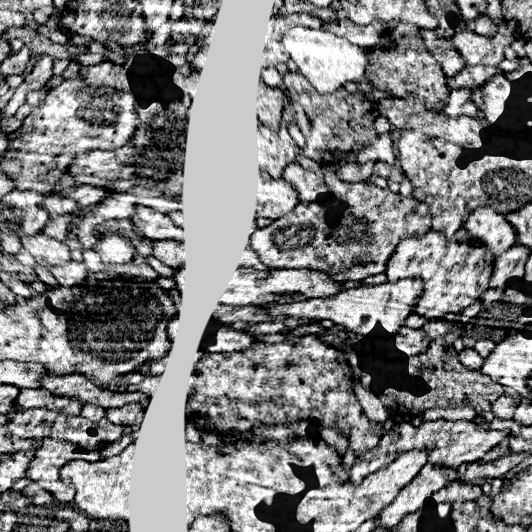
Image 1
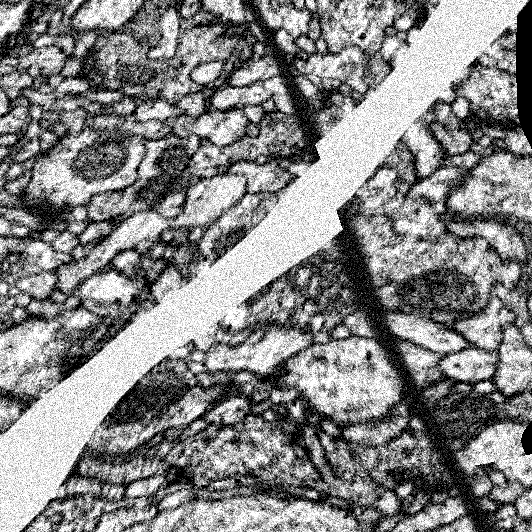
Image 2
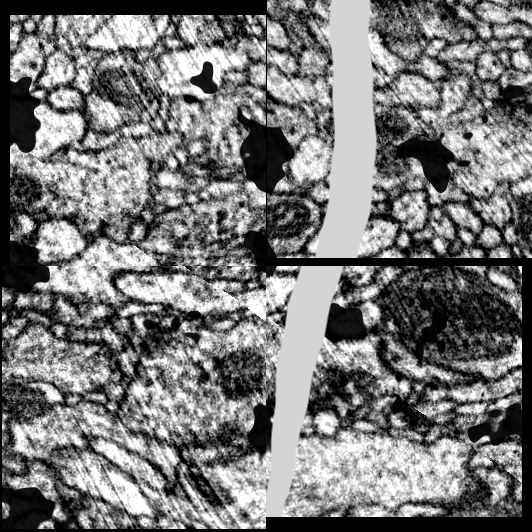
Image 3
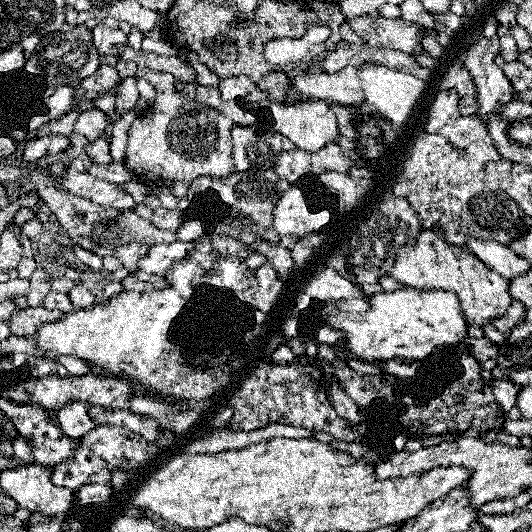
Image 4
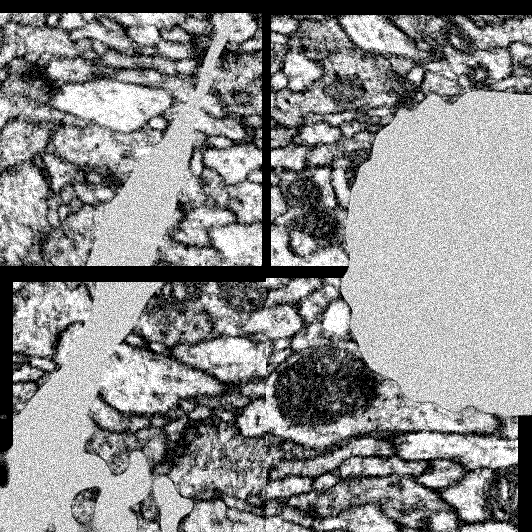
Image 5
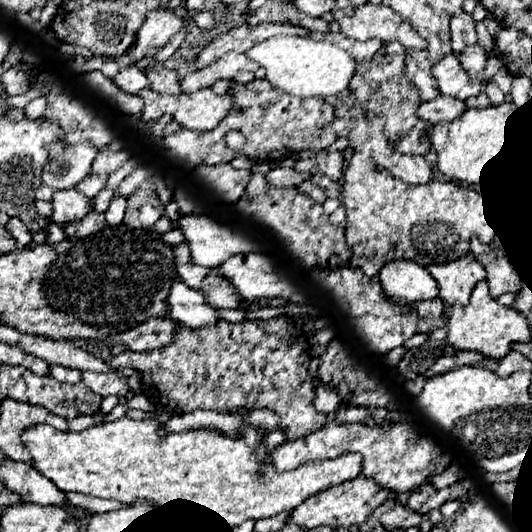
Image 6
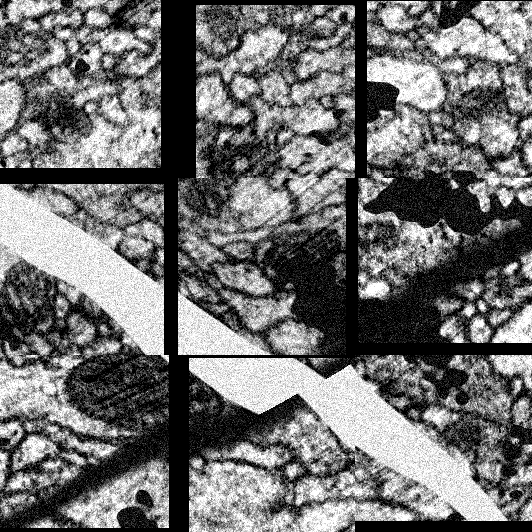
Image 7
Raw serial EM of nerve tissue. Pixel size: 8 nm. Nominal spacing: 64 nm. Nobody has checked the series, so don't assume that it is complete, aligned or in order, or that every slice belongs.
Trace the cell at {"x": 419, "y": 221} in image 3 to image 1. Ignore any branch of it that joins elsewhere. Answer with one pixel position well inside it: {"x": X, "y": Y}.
{"x": 153, "y": 226}

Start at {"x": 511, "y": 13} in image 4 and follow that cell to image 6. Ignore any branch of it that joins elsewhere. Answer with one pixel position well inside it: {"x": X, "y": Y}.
{"x": 464, "y": 33}

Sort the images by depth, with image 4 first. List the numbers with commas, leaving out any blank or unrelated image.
4, 2, 5, 1, 6, 7, 3

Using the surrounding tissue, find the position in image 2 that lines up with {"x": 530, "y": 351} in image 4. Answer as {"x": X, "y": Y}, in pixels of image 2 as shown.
{"x": 467, "y": 418}

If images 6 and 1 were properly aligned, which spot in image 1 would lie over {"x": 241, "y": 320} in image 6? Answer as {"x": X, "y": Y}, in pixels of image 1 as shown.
{"x": 266, "y": 341}

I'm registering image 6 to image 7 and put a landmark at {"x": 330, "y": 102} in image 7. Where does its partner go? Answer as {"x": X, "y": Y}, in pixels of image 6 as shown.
{"x": 217, "y": 89}

